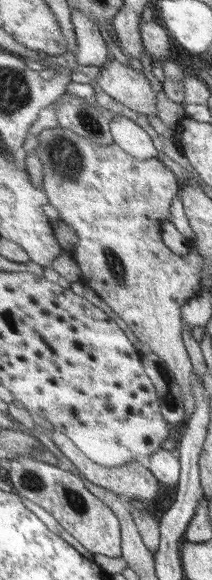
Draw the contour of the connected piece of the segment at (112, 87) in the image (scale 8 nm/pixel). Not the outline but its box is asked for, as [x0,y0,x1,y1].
[95,60,159,115]

